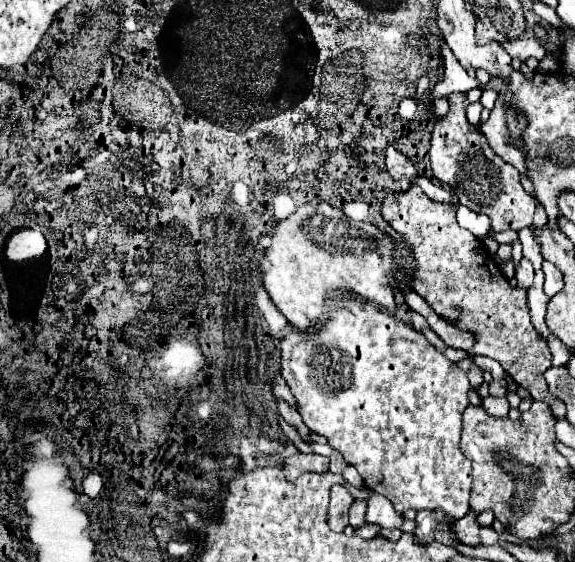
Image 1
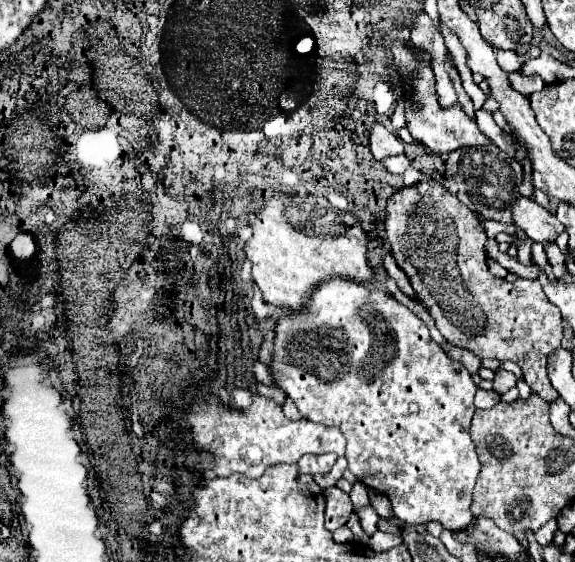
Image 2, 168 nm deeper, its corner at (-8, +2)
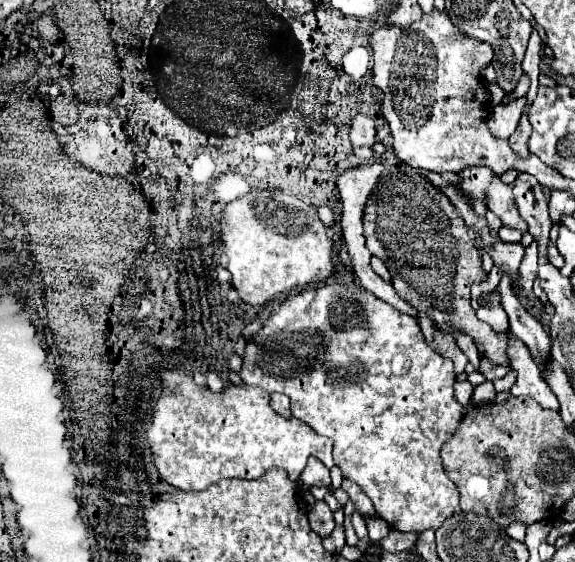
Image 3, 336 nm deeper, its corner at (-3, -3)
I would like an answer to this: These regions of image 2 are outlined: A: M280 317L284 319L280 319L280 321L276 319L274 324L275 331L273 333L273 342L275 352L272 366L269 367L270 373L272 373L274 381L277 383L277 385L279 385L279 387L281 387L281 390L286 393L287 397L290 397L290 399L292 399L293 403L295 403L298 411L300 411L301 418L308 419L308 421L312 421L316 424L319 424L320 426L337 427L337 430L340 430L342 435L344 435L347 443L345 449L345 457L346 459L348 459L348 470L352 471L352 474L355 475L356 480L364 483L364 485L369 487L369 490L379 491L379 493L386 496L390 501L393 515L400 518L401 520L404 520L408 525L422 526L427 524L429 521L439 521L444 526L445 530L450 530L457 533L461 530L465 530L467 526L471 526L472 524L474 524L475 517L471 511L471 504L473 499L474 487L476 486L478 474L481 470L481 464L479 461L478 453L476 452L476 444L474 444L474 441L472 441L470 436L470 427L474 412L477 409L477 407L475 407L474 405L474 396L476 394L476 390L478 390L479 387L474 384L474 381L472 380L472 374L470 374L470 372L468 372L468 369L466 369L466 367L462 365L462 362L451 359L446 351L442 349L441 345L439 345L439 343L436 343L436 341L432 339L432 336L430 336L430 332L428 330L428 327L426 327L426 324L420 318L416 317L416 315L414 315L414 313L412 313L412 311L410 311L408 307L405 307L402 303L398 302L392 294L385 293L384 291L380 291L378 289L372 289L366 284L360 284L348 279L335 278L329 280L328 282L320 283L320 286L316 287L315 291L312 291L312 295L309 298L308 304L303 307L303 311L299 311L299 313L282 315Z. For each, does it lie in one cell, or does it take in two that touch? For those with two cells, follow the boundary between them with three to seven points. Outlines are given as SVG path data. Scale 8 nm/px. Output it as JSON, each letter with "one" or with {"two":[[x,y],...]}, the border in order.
{"A":"one"}

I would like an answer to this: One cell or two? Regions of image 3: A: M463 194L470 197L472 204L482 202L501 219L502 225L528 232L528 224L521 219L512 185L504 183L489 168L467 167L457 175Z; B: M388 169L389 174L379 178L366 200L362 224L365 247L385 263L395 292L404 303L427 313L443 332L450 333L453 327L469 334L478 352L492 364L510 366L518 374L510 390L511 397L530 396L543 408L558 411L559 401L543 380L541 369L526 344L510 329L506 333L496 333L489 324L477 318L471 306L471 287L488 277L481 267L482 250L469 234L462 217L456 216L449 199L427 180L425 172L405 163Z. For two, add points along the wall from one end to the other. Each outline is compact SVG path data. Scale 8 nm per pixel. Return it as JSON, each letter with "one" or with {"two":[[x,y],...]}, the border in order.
{"A":{"two":[[494,175],[483,191],[486,203]]},"B":{"two":[[506,333],[506,357],[508,364]]}}

